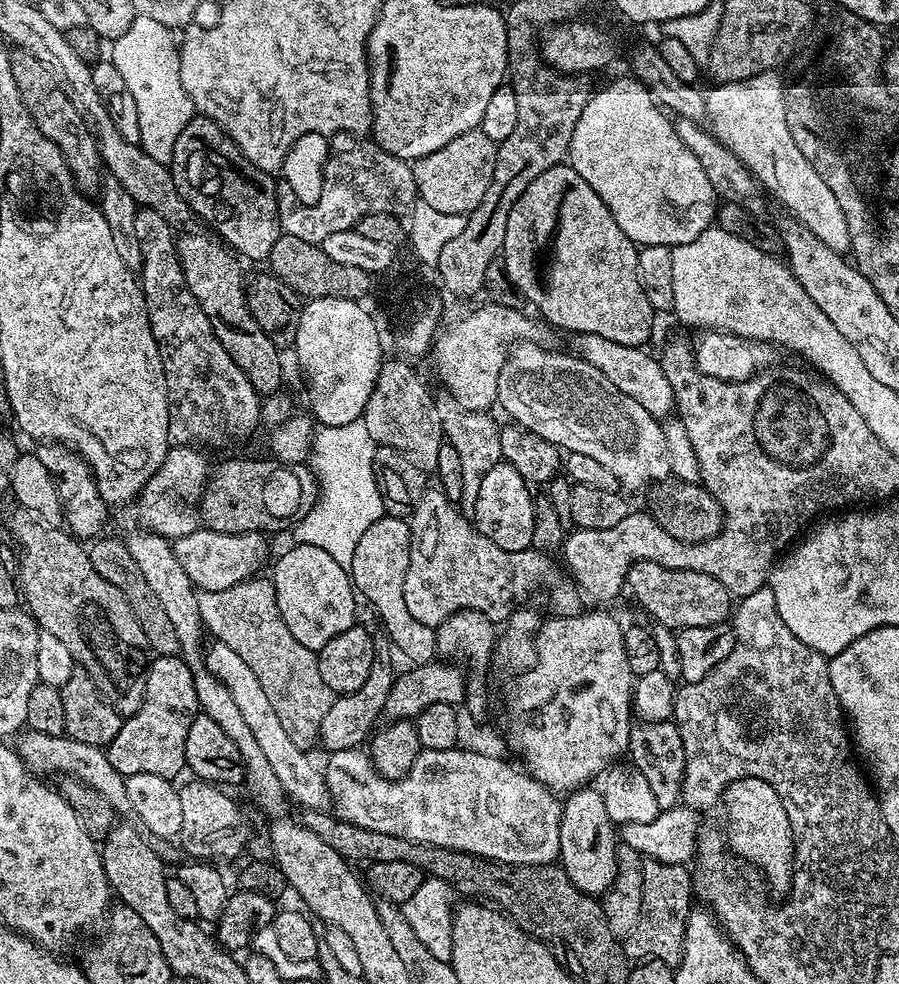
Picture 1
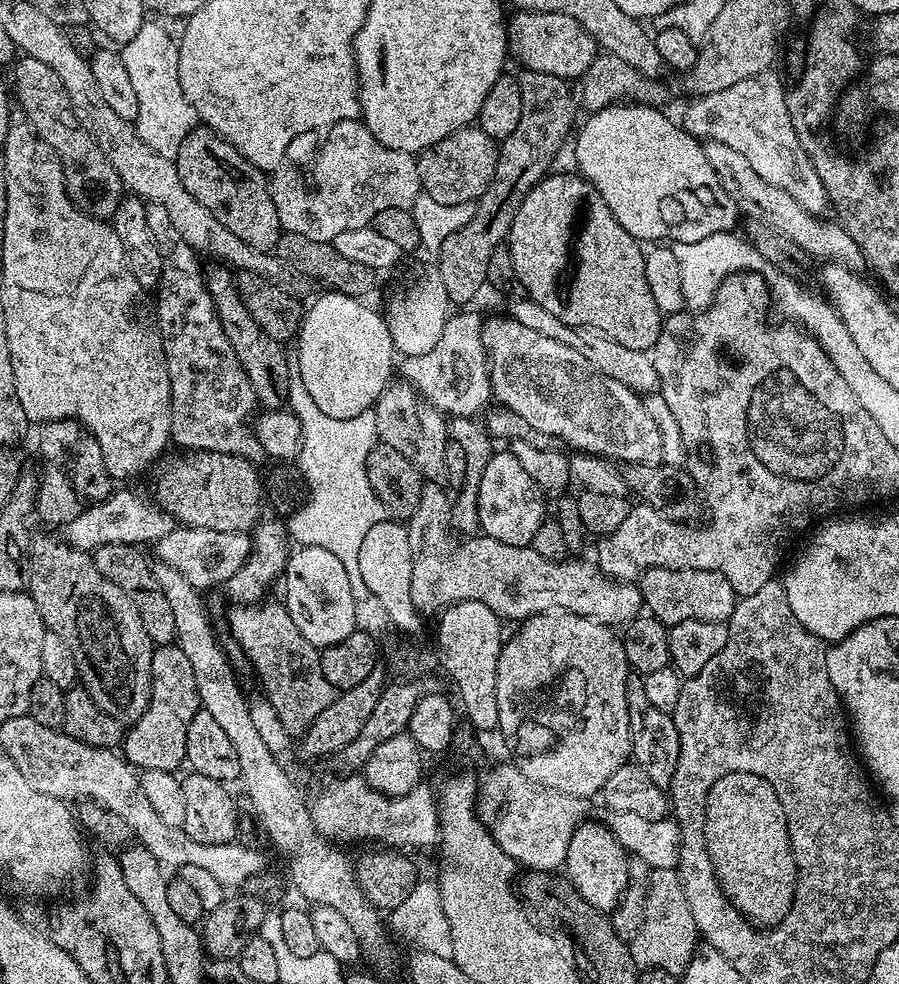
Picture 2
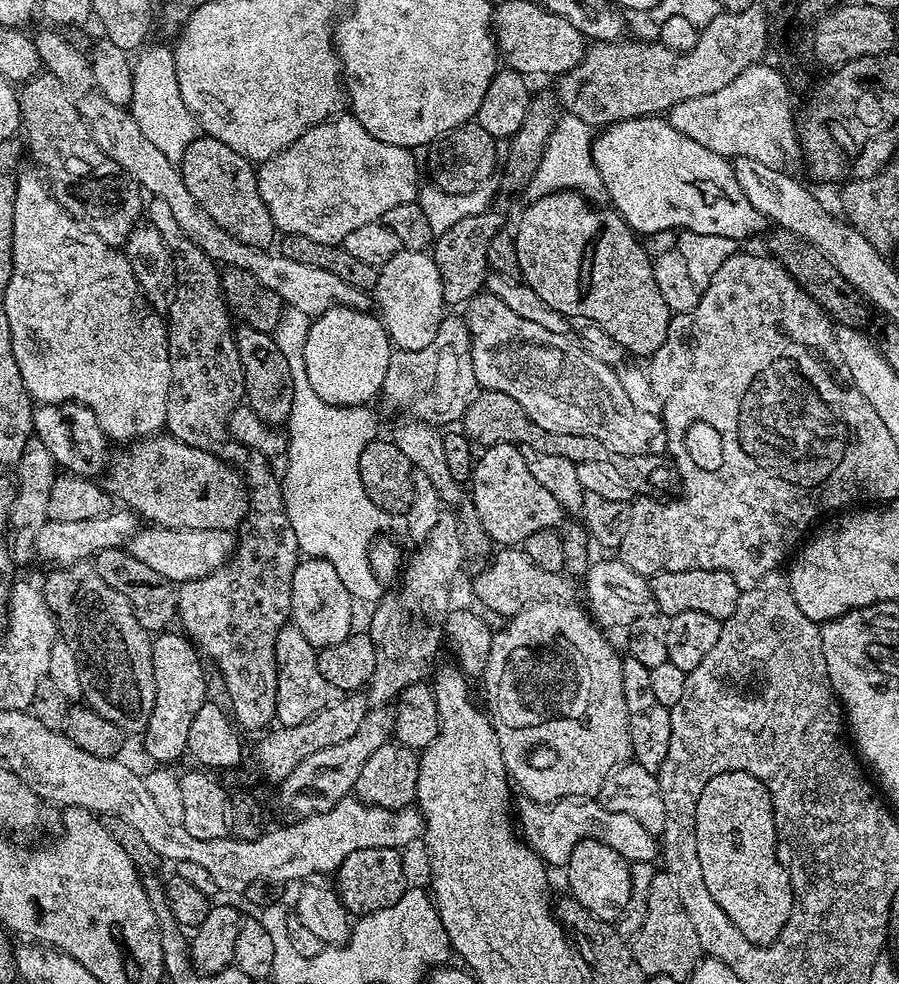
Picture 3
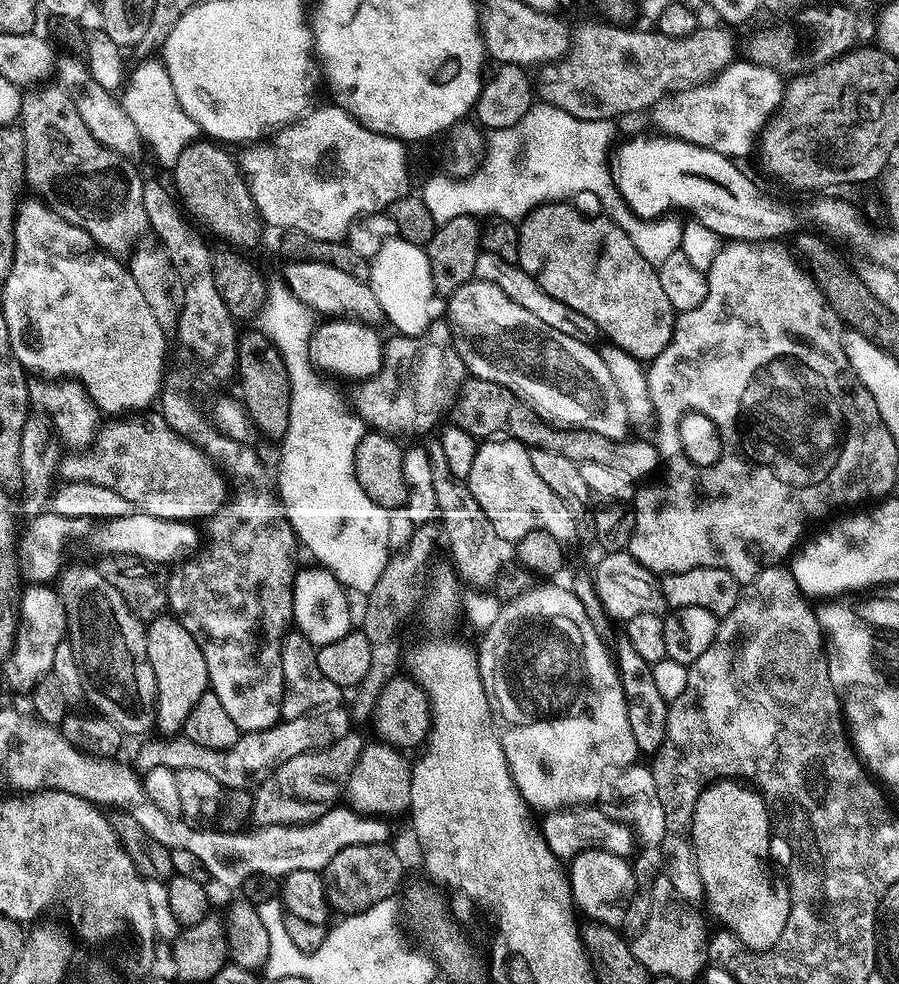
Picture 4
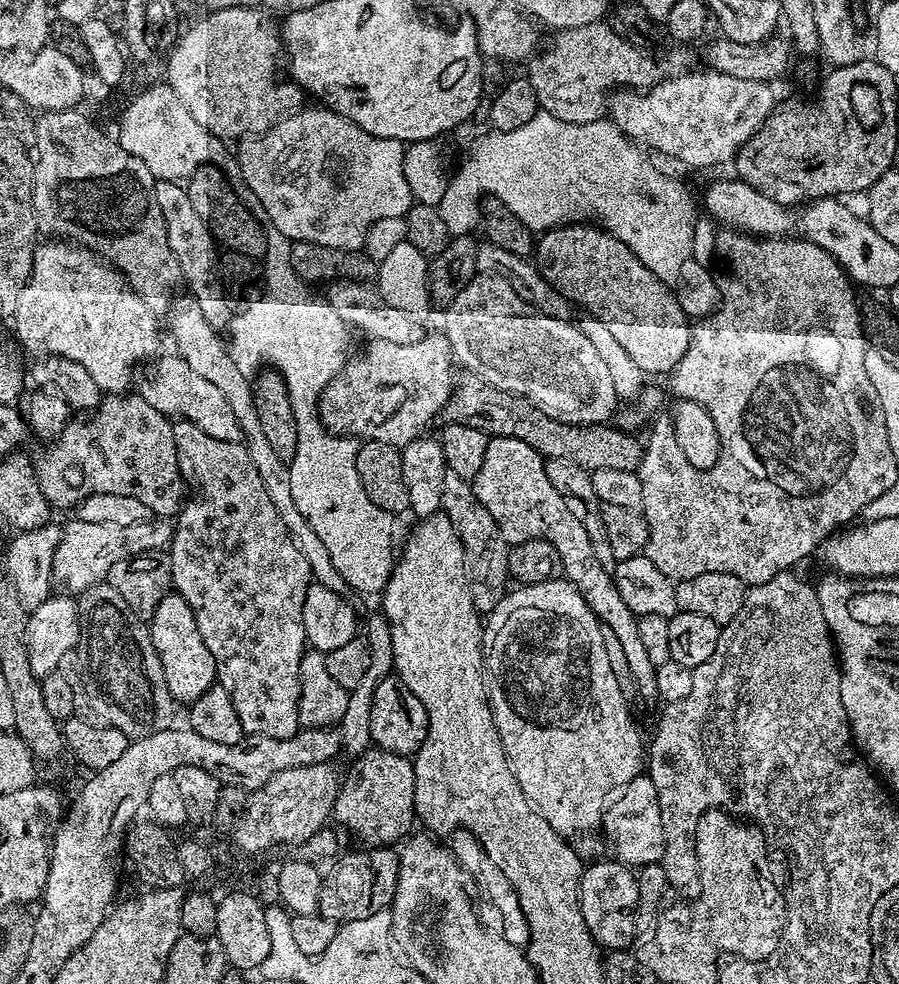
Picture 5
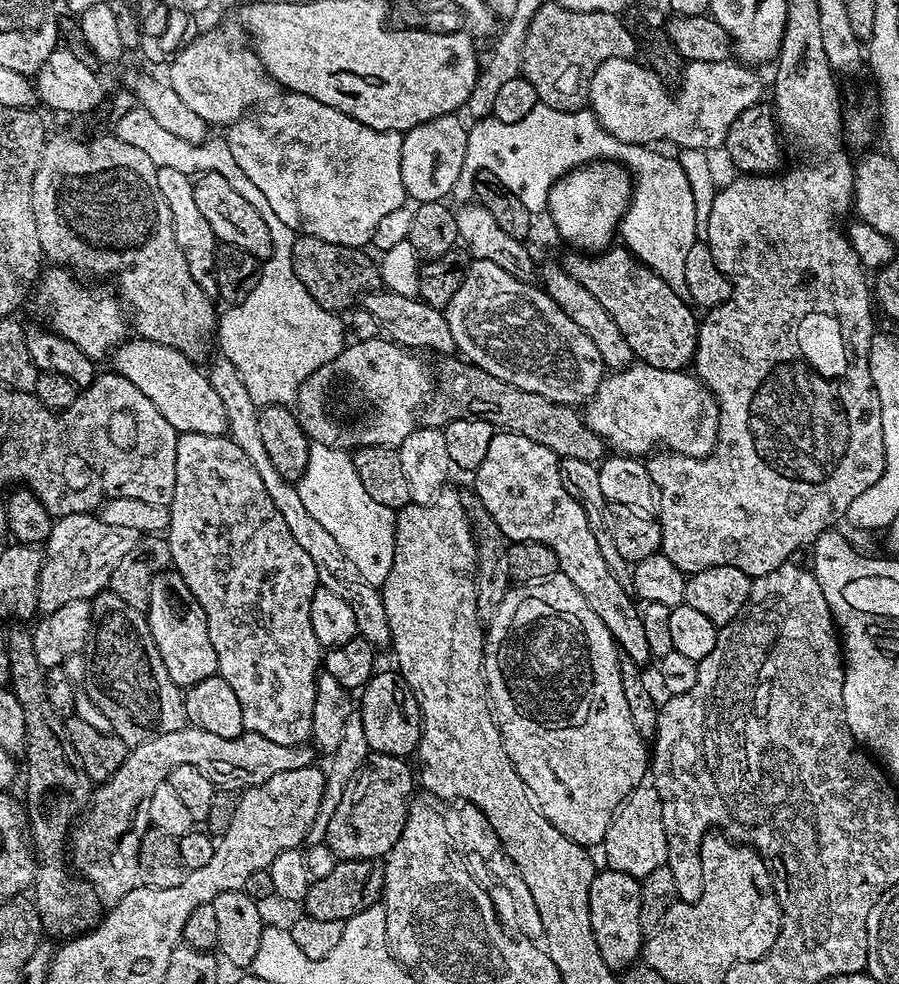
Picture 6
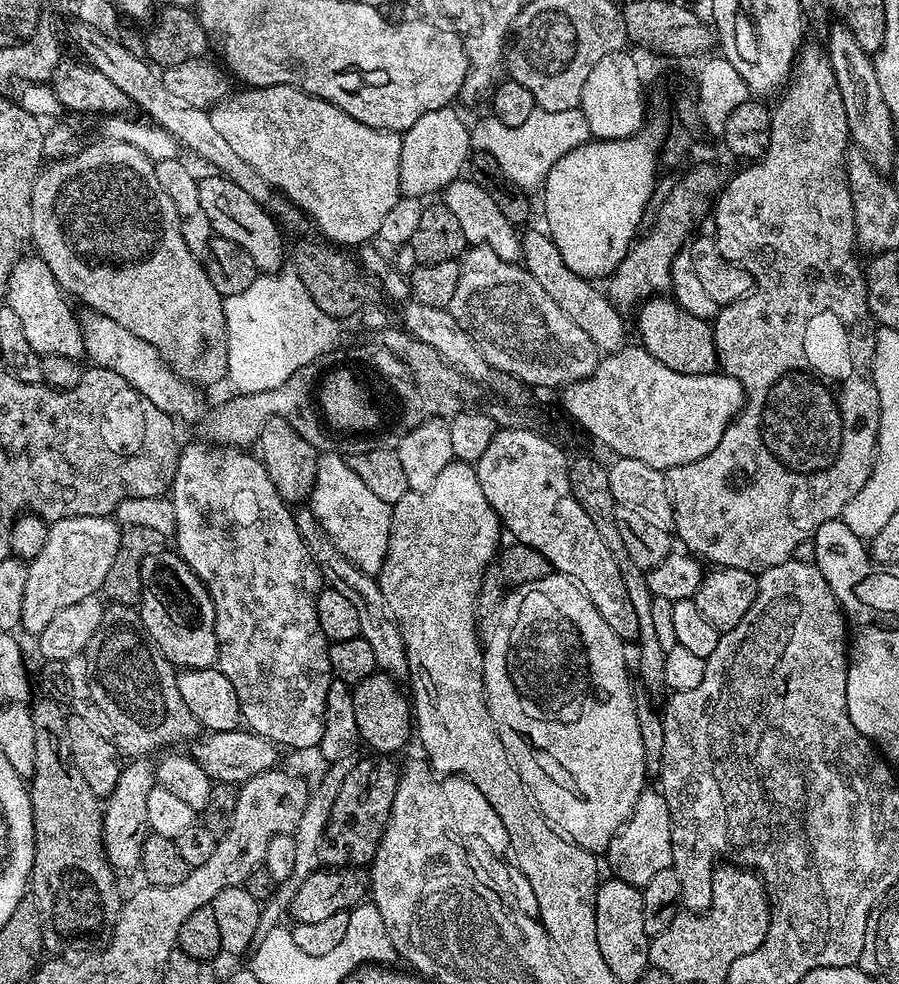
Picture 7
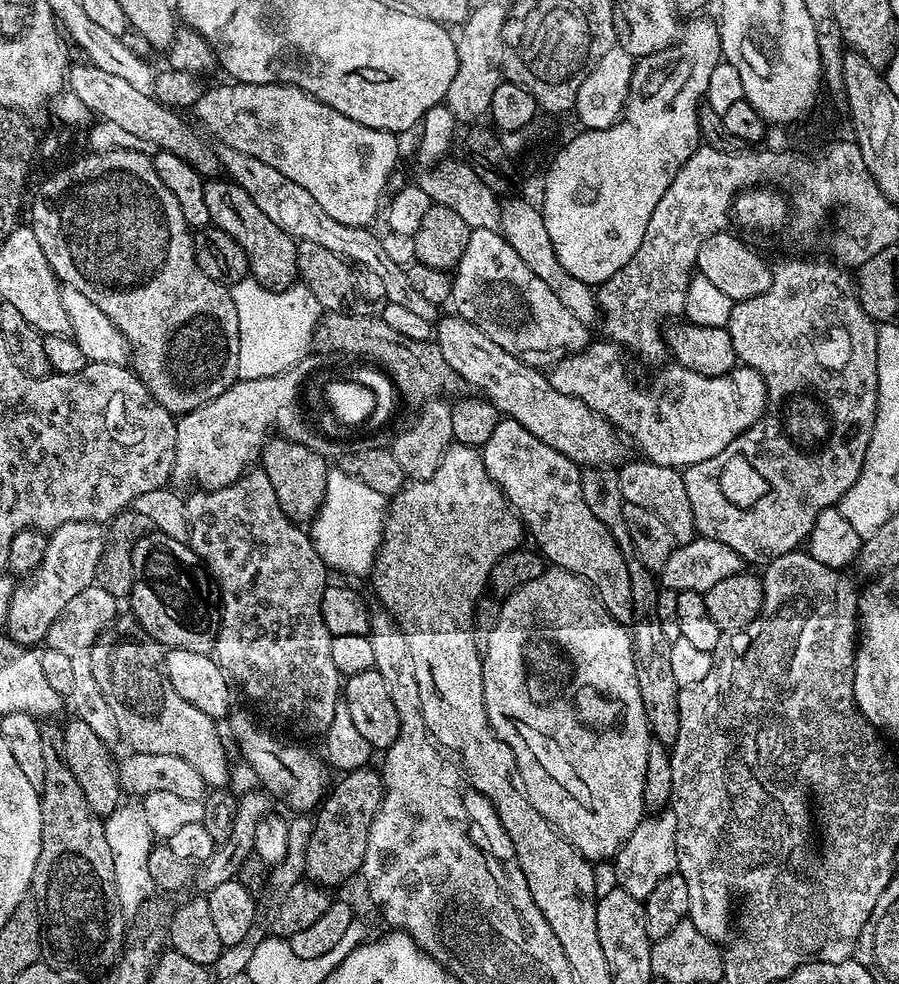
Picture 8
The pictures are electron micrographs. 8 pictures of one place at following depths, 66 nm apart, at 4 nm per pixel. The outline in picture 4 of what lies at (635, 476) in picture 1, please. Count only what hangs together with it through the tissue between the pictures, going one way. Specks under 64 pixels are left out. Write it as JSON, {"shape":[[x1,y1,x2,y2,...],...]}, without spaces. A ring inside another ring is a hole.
{"shape":[[475,278,465,282,462,287,447,297,446,322,456,322,460,326,450,329,454,339,454,347,464,359,465,369,475,379,494,382,506,390,510,390,521,400,532,405,536,413,557,426,571,426,590,430,598,434,606,434,606,438,626,440,630,436,630,427,626,416,626,405,622,400,614,381,610,378,610,371,600,360,599,351,591,348,591,343,570,338,570,334,562,334,551,326,544,326,534,314,526,314,514,298,510,298,505,291,494,286,494,282,477,280],[490,300,490,302,486,302],[528,324,528,332,514,332,522,330]]}

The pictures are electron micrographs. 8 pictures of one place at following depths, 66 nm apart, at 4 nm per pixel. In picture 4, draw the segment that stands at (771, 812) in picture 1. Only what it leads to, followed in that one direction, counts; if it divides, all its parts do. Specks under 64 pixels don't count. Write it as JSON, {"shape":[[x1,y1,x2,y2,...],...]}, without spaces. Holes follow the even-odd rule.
{"shape":[[715,781,704,789,695,802,691,838,704,883,702,898,705,898,709,912,744,942,743,947,747,951,771,951,782,936,789,917,789,887,782,883,776,888,768,872,770,834,771,816,764,800,755,789,737,781]]}

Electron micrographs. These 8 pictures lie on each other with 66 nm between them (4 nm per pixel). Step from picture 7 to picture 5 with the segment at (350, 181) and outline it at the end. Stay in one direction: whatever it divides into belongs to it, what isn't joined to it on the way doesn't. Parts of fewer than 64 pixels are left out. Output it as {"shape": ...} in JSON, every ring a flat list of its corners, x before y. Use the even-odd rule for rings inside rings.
{"shape":[[301,107,285,114,265,132,239,141,238,159,243,187,248,187,260,203,259,211,268,215,267,223,282,230,289,240,314,242,347,252,363,249,364,239,378,218,407,217,414,199,403,173,405,145,399,140,378,138,331,108]]}

